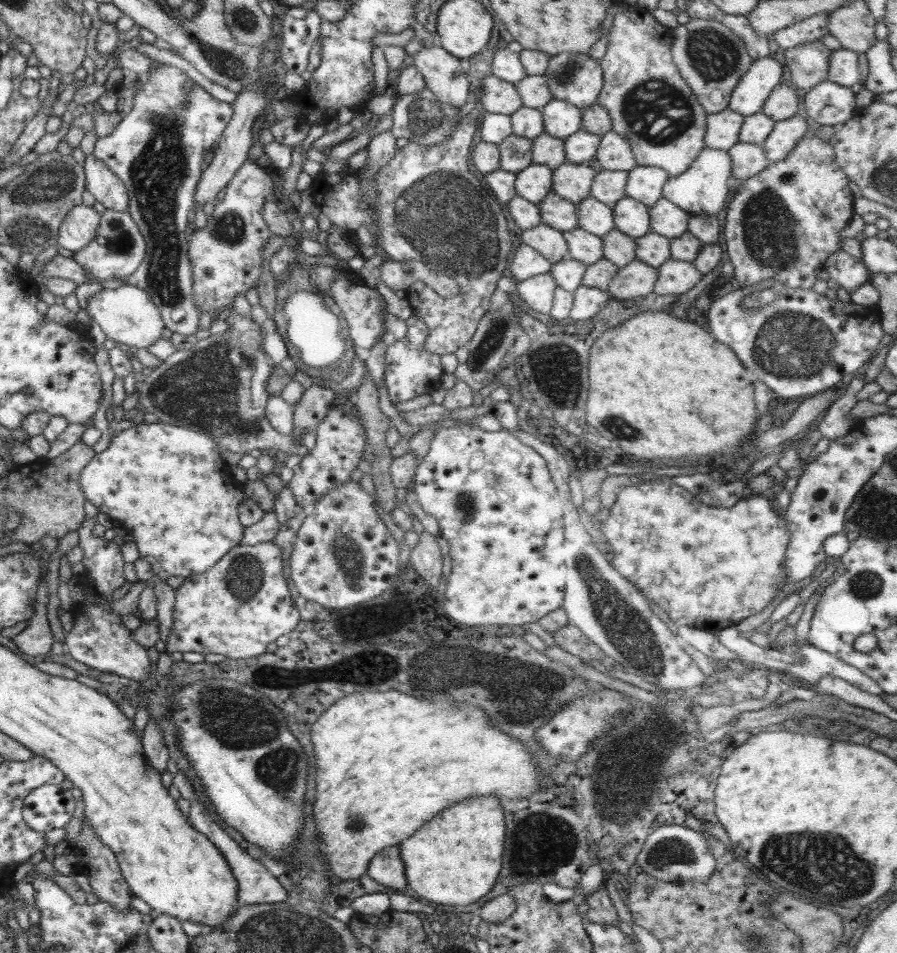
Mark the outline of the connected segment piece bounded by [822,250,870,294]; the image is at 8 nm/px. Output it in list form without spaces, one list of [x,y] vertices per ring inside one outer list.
[[[843,250],[830,252],[830,258],[822,268],[827,270],[829,278],[849,294],[859,286],[870,283],[870,274],[864,264]]]

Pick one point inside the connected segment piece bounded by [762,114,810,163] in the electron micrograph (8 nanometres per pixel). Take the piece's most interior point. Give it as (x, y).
(786, 133)

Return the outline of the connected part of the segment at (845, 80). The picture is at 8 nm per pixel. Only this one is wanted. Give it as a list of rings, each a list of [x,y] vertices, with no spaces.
[[[844,47],[831,51],[827,79],[847,87],[860,82],[859,59],[857,52]]]

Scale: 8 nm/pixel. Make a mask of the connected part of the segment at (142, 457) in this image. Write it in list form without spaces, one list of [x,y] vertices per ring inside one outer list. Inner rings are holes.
[[[162,421],[158,423],[141,422],[135,427],[114,434],[110,446],[103,452],[95,453],[94,458],[82,470],[79,483],[84,496],[98,508],[99,512],[107,514],[115,523],[132,534],[133,541],[136,542],[139,550],[139,556],[152,566],[154,576],[158,576],[160,580],[167,580],[171,576],[181,576],[186,579],[191,574],[206,572],[212,568],[231,548],[241,544],[240,541],[244,534],[244,527],[239,523],[238,505],[246,496],[241,484],[231,476],[231,466],[221,456],[221,450],[218,443],[201,432]]]

